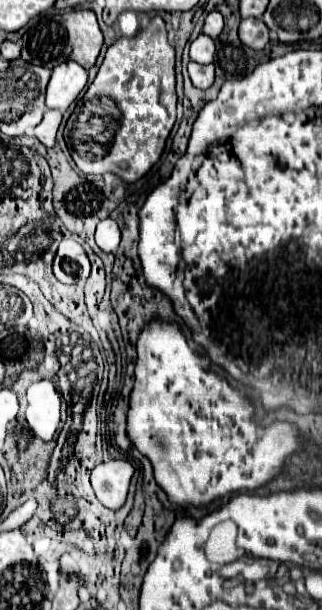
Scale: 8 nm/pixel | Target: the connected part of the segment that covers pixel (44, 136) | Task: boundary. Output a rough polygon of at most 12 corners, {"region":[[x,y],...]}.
{"region":[[48,108],[35,127],[36,138],[46,147],[56,144],[64,112]]}

